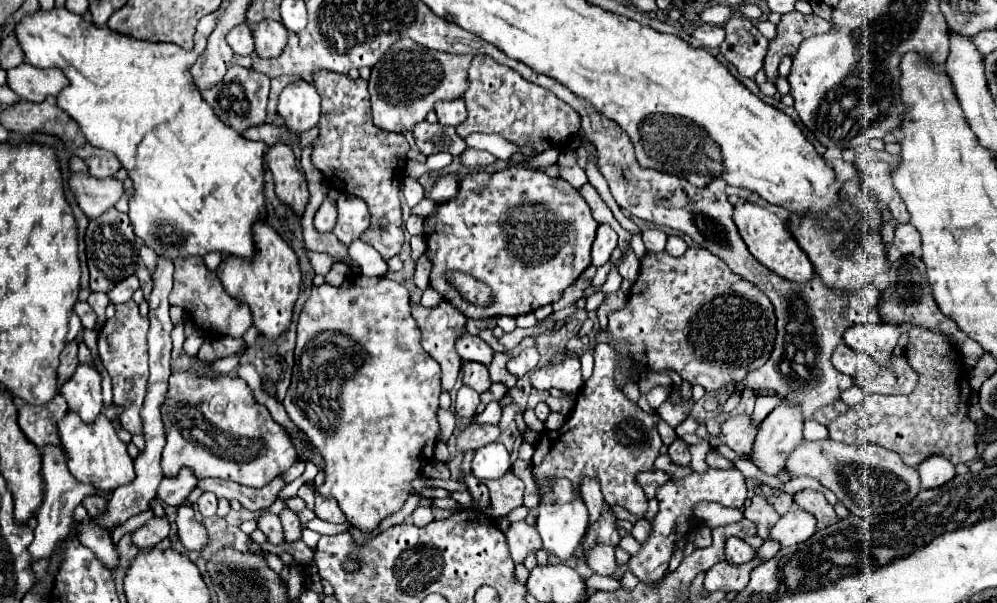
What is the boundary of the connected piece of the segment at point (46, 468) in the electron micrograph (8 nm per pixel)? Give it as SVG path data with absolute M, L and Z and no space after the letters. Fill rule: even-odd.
M48 444L42 448L42 478L44 478L44 502L40 506L40 512L36 512L36 526L34 526L34 540L30 544L30 556L32 556L32 562L40 560L40 558L48 558L56 544L60 540L64 540L64 536L68 536L70 532L70 526L72 526L72 512L74 508L90 494L98 494L92 486L86 486L86 484L80 484L70 472L68 472L68 466L66 466L66 458L64 458L64 452L60 446L54 446L54 444Z

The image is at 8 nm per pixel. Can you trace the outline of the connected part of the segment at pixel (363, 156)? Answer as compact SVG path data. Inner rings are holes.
M324 70L316 72L314 86L322 98L322 116L320 138L312 150L312 164L332 188L354 194L368 204L372 222L360 240L374 246L384 260L390 260L404 244L400 180L404 178L408 142L402 134L386 132L372 124L366 80L350 80L348 76Z

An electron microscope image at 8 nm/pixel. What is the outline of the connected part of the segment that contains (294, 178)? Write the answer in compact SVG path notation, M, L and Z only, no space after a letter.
M282 142L274 144L264 152L264 162L274 174L278 198L288 206L292 206L294 212L302 214L308 202L308 190L306 190L306 178L296 168L292 148Z

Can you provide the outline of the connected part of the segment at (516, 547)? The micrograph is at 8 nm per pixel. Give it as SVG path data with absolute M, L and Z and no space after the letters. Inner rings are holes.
M526 522L510 524L510 528L506 530L506 542L510 548L510 556L516 564L520 564L530 550L536 552L542 548L542 540L540 540L536 528L528 526Z

